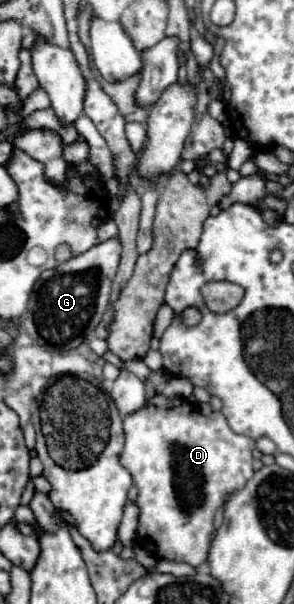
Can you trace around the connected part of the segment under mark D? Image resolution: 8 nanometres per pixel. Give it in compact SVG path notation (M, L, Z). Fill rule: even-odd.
M154 394L146 406L142 406L134 414L128 414L124 418L124 432L126 444L120 454L120 462L132 474L138 488L138 540L152 540L156 546L148 548L152 548L152 554L156 558L186 562L194 568L202 568L204 564L208 564L210 538L214 532L214 514L226 502L228 494L236 492L236 488L242 488L254 474L254 440L236 434L222 412L204 416L188 400L180 396L170 398L164 394Z

